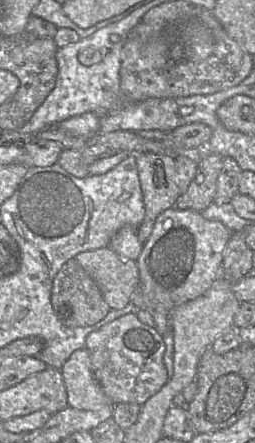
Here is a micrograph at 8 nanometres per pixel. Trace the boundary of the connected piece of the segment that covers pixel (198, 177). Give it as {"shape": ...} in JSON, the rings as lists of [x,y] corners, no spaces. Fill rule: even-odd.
{"shape":[[[205,153],[197,163],[196,174],[187,190],[176,200],[174,206],[177,209],[202,212],[213,202],[223,158],[218,154]]]}

